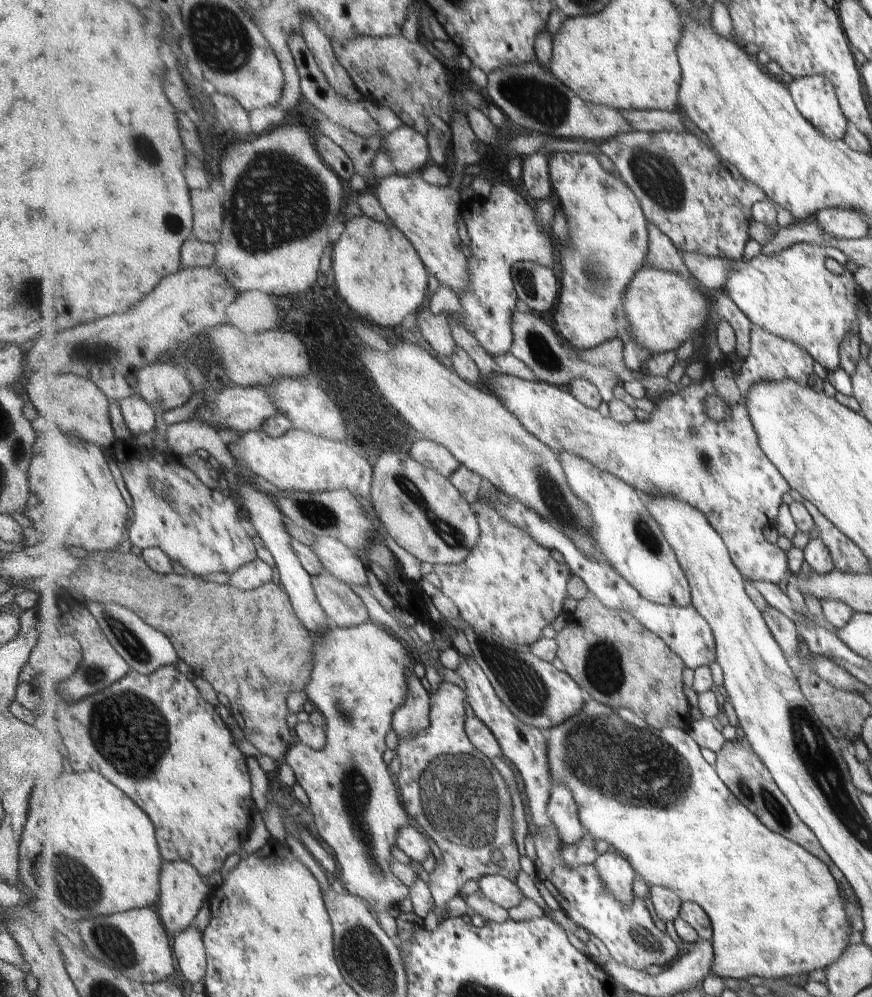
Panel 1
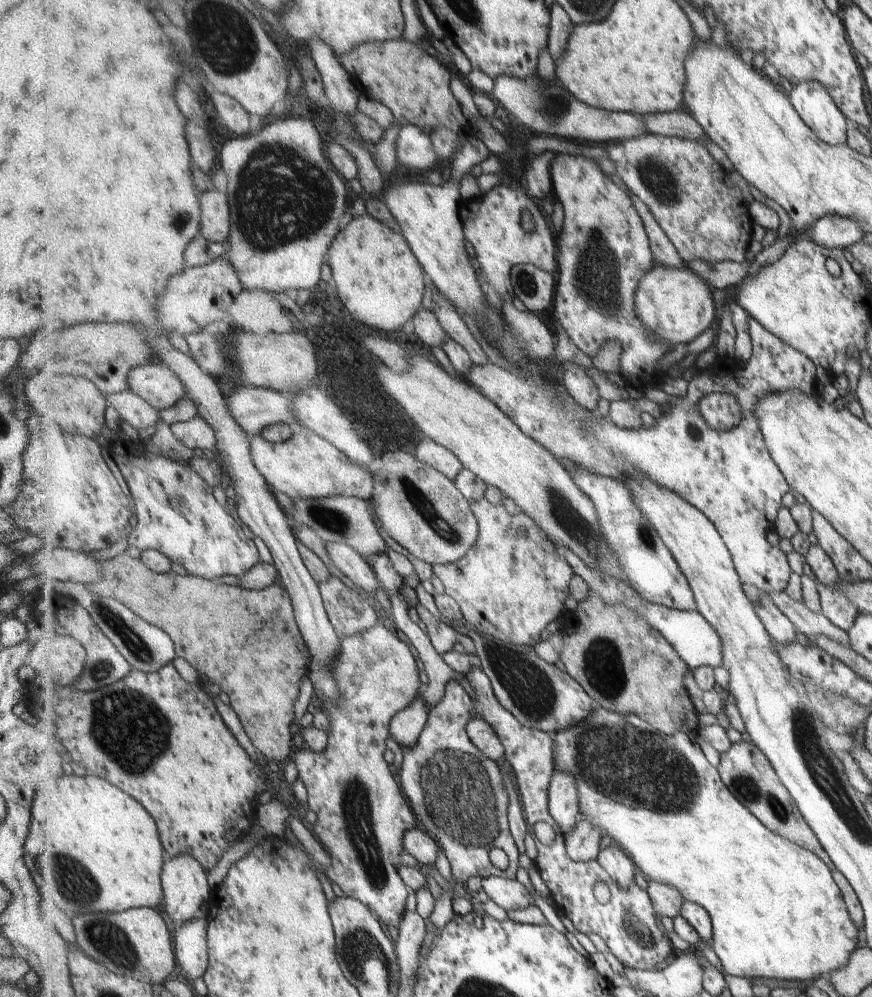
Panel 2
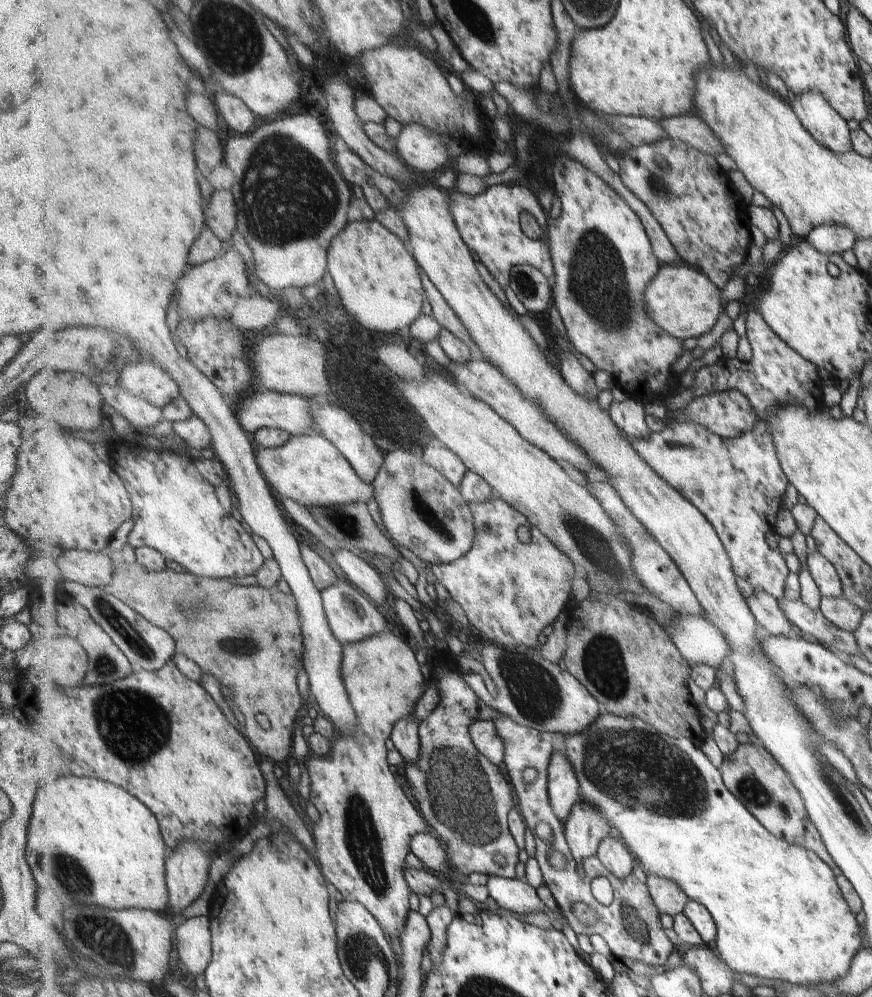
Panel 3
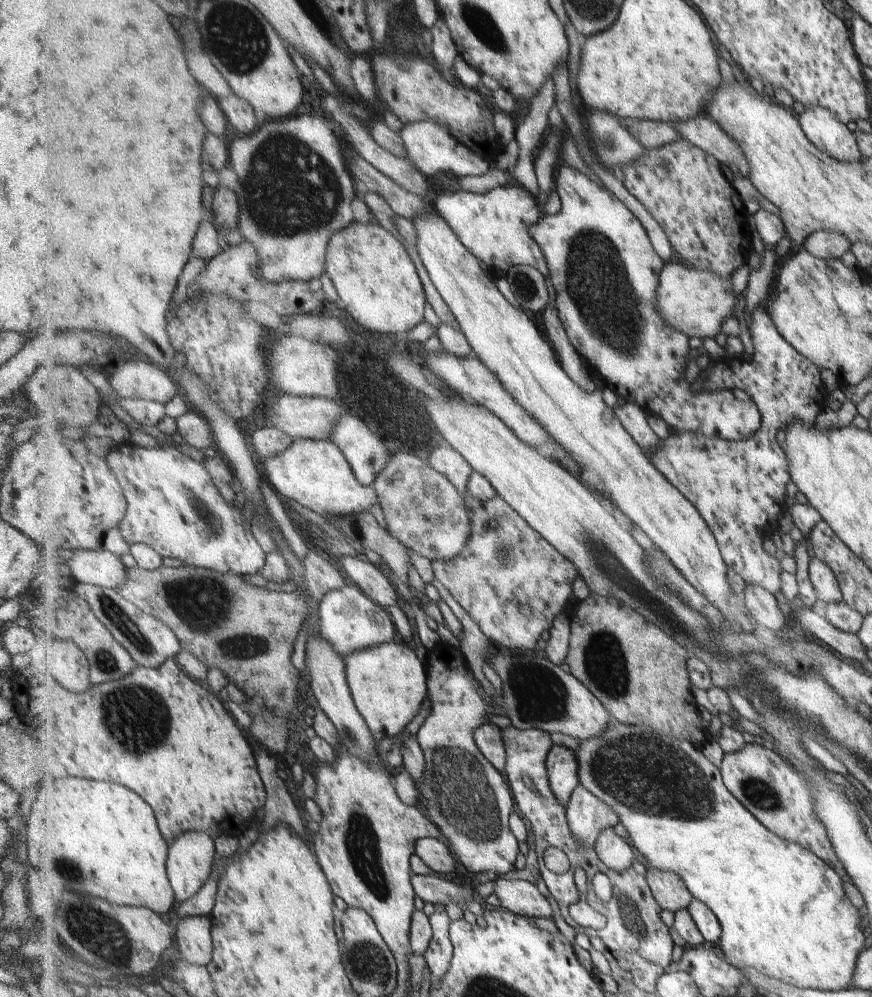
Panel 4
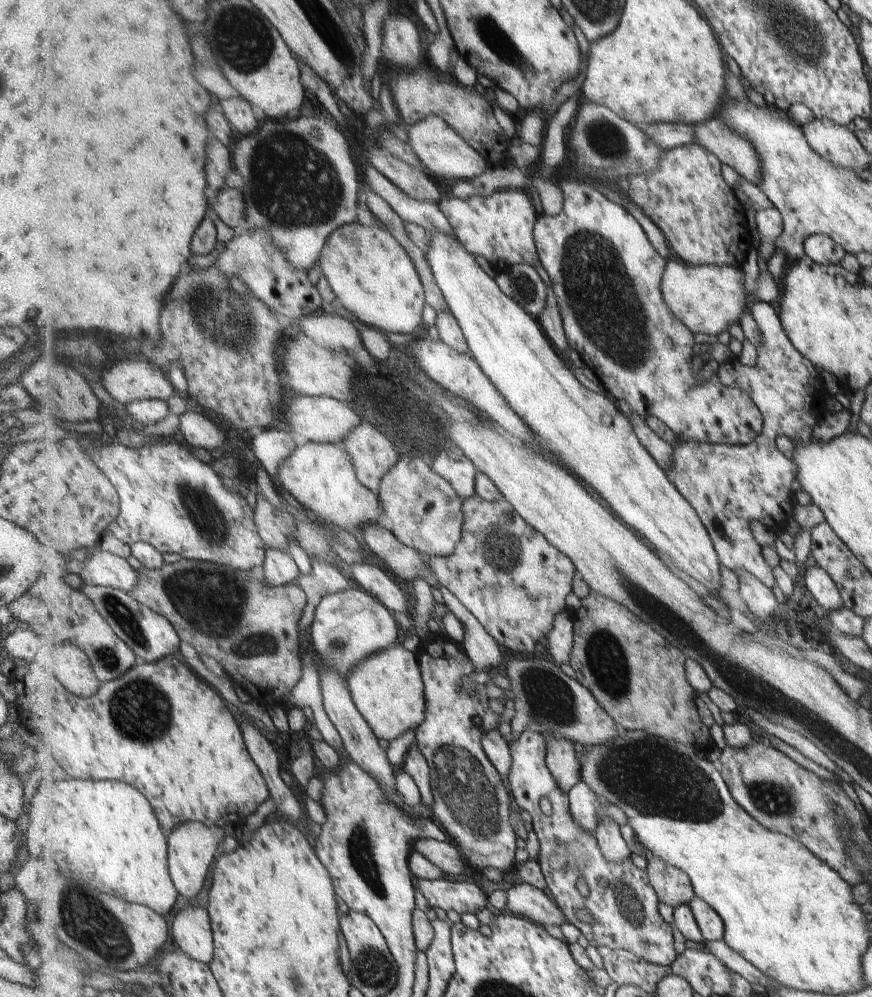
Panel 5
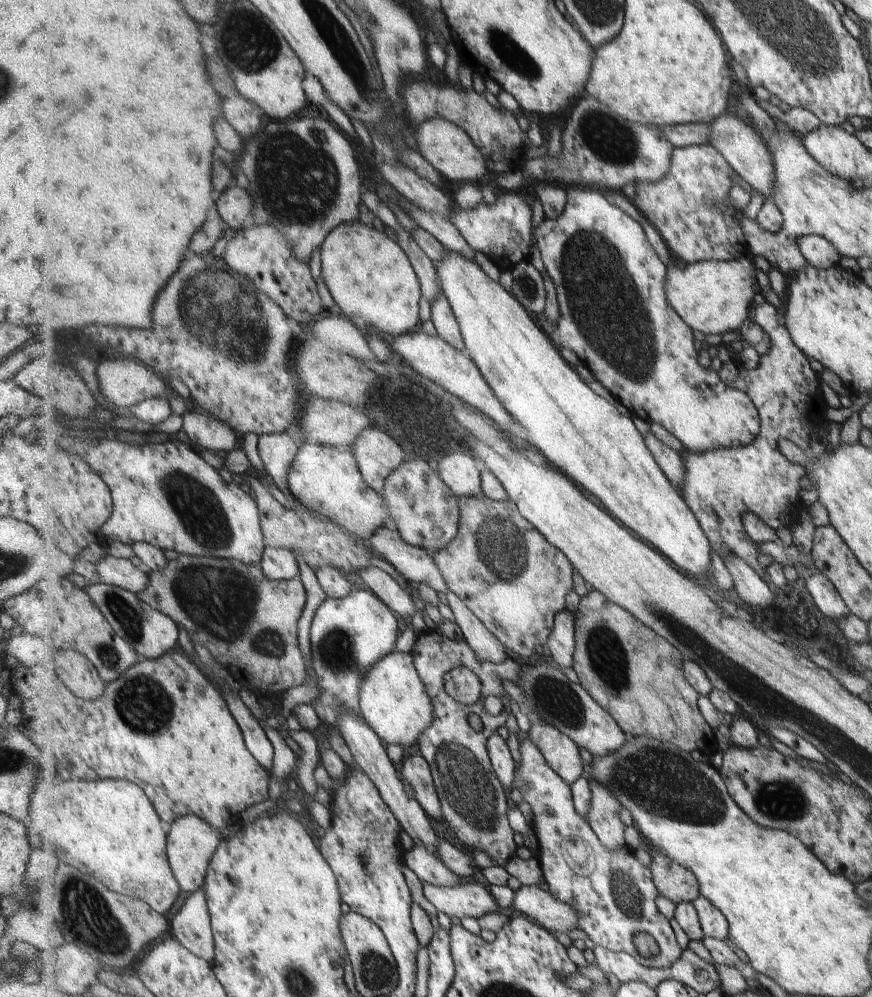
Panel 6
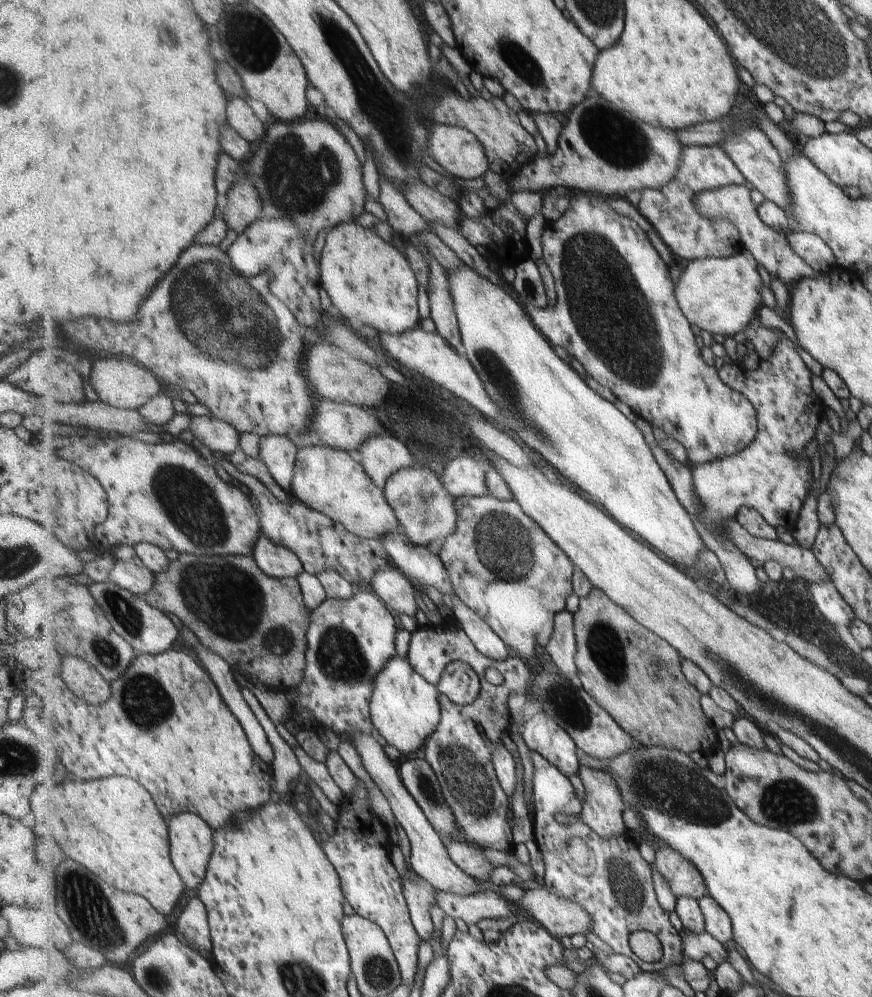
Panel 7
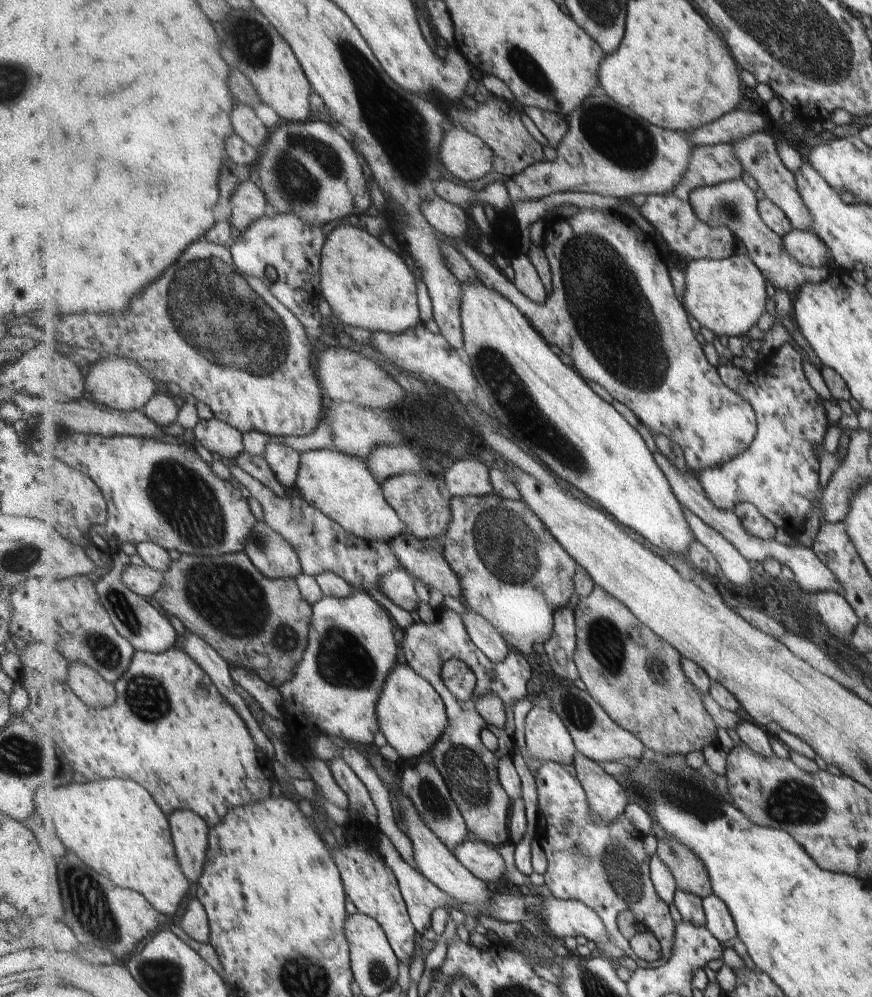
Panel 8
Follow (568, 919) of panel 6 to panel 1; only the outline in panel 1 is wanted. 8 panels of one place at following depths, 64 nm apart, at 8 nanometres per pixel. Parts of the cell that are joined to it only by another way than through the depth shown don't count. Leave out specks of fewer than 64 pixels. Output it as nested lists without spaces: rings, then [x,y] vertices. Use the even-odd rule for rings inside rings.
[[[488,875],[477,882],[479,892],[494,904],[513,908],[523,900],[523,892],[515,881],[502,875]]]

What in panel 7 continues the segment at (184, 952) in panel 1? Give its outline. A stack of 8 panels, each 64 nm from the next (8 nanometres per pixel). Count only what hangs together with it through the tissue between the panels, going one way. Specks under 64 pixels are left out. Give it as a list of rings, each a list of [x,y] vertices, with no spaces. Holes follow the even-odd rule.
[[[197,894],[192,896],[176,921],[176,931],[201,951],[213,947],[211,925],[206,904]]]

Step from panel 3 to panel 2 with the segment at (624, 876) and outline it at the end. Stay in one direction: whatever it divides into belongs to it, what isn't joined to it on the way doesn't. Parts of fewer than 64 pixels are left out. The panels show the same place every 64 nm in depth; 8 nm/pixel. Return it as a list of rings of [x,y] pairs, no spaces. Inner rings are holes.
[[[617,844],[601,850],[598,862],[618,888],[629,889],[632,886],[636,865]]]

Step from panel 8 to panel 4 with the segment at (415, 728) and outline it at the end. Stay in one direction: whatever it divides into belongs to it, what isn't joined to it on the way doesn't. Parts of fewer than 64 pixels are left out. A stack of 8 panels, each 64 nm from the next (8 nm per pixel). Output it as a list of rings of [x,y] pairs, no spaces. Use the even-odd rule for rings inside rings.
[[[409,641],[379,644],[365,648],[346,658],[346,676],[355,704],[364,716],[375,742],[383,738],[395,739],[413,718],[430,687],[425,662],[419,662],[418,653]]]

